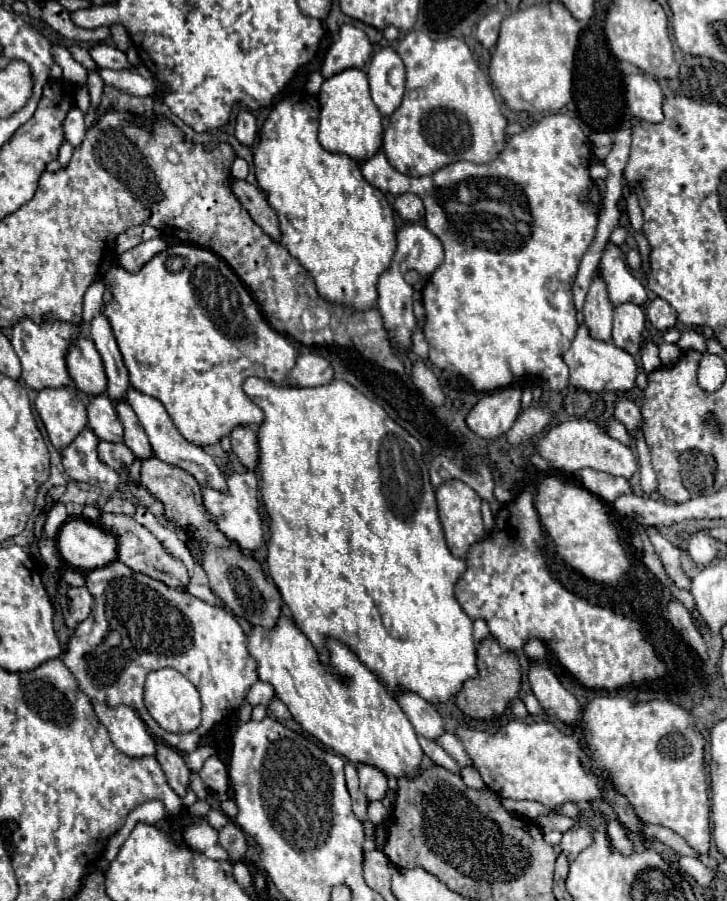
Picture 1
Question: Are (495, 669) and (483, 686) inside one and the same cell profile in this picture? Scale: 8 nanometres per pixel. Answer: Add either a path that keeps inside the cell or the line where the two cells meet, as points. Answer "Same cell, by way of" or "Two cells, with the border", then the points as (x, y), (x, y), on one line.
Same cell, by way of (490, 678)

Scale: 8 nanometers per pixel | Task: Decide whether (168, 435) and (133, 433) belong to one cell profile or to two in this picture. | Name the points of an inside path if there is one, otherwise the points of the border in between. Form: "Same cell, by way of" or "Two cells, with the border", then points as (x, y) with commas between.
Two cells, with the border (126, 399), (134, 413), (138, 416), (148, 436), (153, 454)

